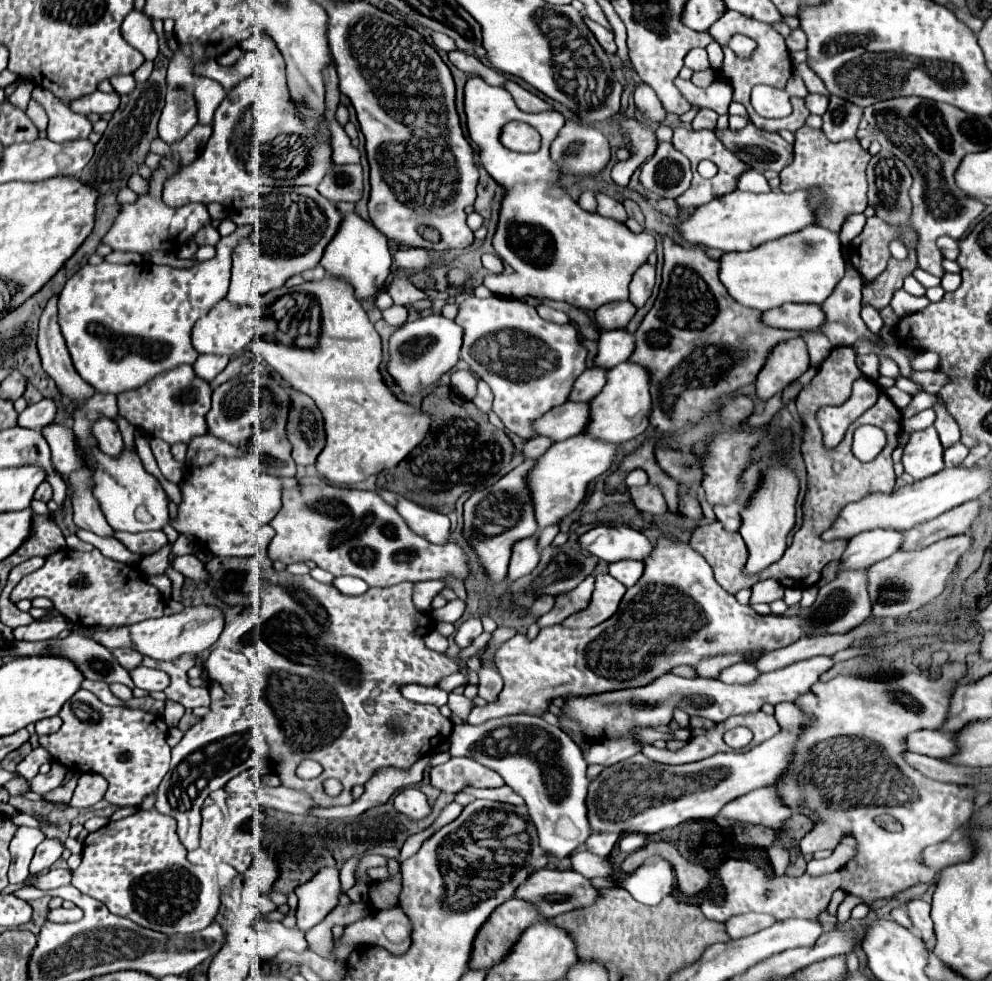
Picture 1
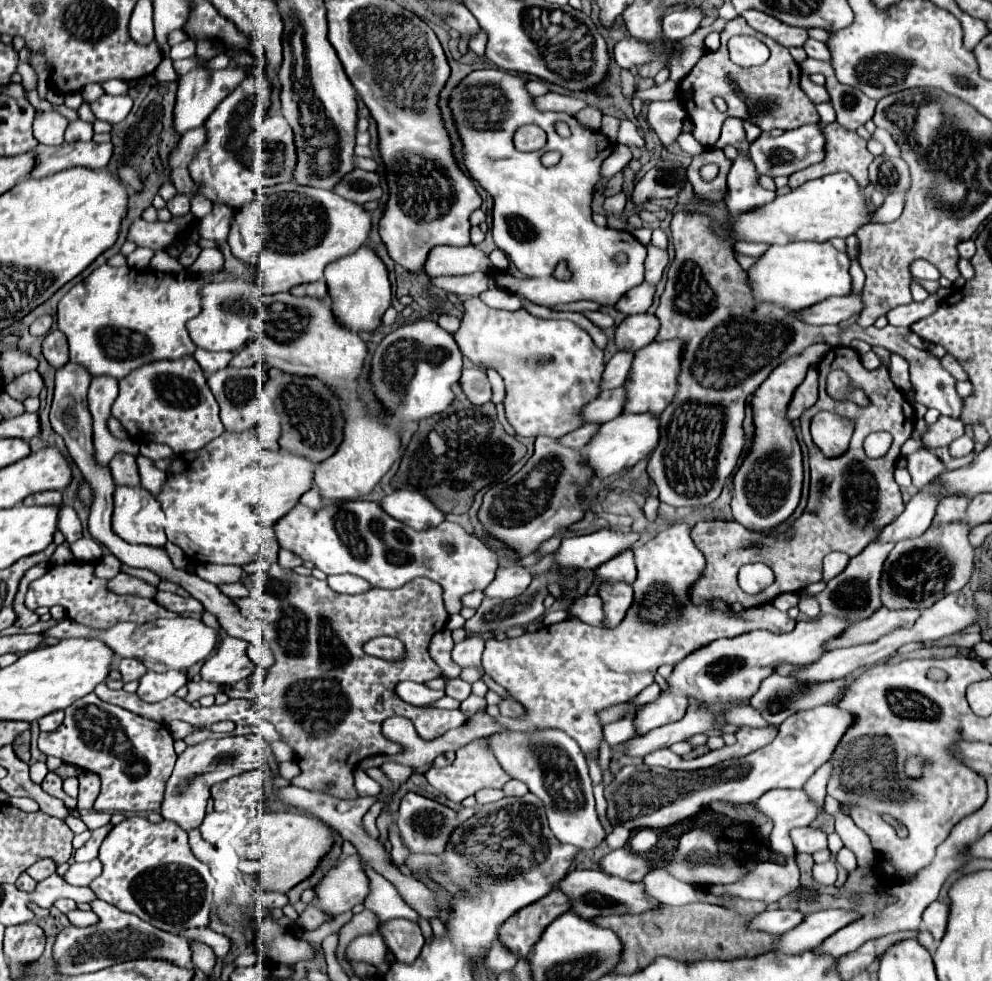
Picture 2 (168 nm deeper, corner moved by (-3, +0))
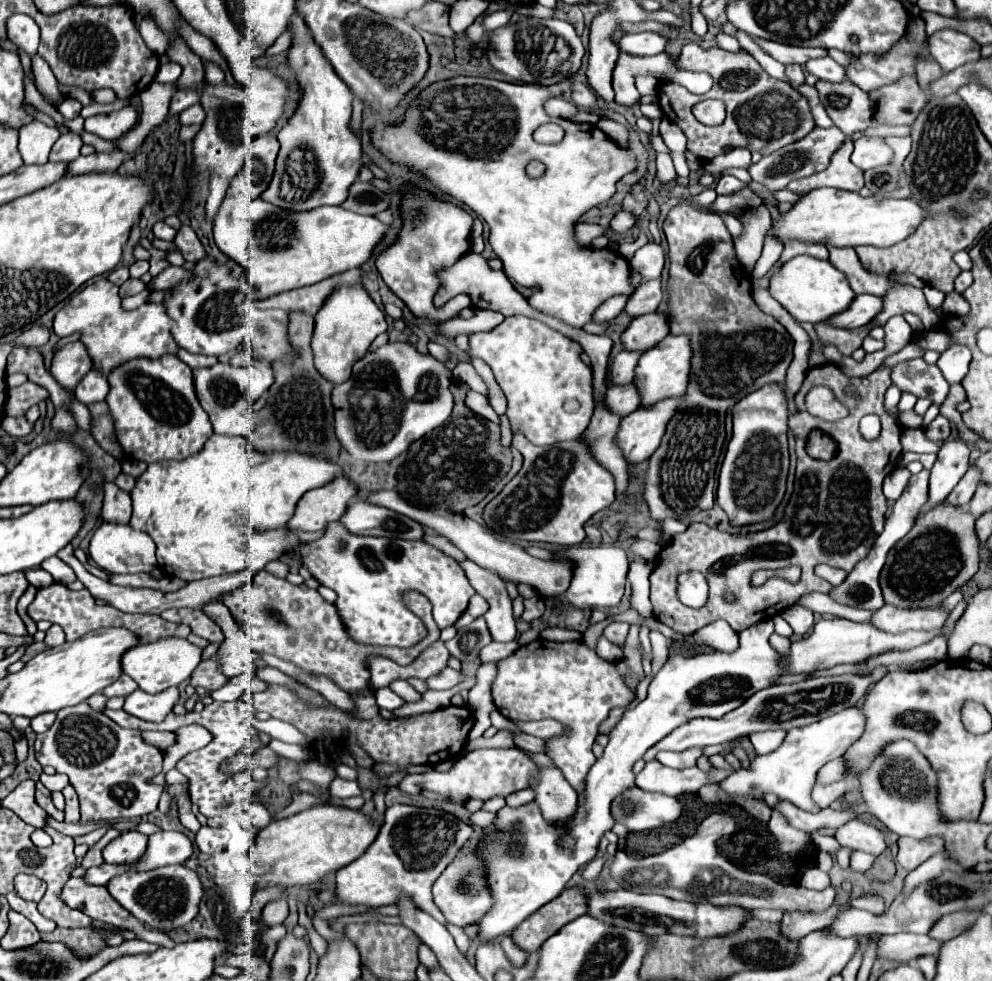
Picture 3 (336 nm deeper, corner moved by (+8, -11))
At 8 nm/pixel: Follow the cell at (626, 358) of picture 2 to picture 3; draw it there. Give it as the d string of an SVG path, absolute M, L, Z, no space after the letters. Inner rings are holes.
M620 352L610 366L610 382L612 384L630 384L634 380L634 370L638 366L642 352Z

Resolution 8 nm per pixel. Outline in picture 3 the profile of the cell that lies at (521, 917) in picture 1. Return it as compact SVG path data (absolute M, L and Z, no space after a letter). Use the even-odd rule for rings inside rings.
M566 888L554 902L548 902L542 910L538 910L538 914L532 914L526 922L522 922L512 938L522 950L532 954L540 950L544 940L556 934L562 926L586 914L586 904L588 896L584 888Z

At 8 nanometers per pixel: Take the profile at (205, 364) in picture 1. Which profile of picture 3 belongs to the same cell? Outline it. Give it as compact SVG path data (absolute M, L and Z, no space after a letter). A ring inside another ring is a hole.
M178 350L178 358L182 362L186 362L192 370L194 368L206 368L206 366L214 366L214 362L218 362L216 356L204 356L204 354L192 354L186 350Z

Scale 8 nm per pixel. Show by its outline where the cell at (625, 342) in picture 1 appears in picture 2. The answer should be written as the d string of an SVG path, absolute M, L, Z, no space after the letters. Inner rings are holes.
M649 313L625 317L625 321L615 329L615 345L619 351L635 353L655 339L657 327L657 317Z

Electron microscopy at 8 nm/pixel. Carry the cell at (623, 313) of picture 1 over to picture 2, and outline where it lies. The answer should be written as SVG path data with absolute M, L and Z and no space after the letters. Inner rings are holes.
M641 283L637 287L633 287L631 291L627 291L615 305L615 309L623 315L637 315L637 313L645 313L651 303L653 303L653 293L655 287L649 287L647 283Z

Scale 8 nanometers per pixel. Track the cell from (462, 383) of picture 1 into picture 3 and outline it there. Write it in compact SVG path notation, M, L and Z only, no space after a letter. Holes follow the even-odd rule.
M470 390L470 392L468 392L468 396L466 396L466 404L468 404L468 406L470 406L470 410L474 410L476 414L482 414L484 418L488 418L488 420L492 420L492 422L500 424L500 416L492 410L492 406L490 406L490 402L488 402L488 398L486 398L486 396L482 396L482 394L478 394L478 392Z

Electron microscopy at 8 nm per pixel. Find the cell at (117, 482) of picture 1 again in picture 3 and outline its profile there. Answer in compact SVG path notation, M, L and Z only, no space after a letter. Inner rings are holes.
M102 524L90 540L90 558L108 574L150 572L156 566L156 546L148 534L134 532L130 526Z

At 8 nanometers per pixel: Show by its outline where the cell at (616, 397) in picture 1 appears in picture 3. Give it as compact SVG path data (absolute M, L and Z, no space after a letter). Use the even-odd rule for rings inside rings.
M668 334L660 344L656 344L652 350L646 350L640 358L634 384L638 386L638 392L642 394L642 404L650 406L650 402L658 402L658 398L684 396L686 386L688 386L688 378L690 378L690 370L692 370L690 336Z

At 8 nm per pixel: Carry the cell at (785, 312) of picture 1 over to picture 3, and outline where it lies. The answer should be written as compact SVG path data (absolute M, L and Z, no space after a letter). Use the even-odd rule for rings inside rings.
M860 294L850 304L850 310L846 314L838 314L838 318L830 318L828 322L842 328L860 328L868 324L872 318L876 318L882 312L884 298L872 296L872 294Z

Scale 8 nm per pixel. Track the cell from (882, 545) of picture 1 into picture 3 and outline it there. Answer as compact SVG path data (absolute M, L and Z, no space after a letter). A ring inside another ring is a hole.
M948 438L940 446L938 458L930 474L930 498L922 508L922 512L942 502L954 490L954 486L968 470L968 456L970 456L968 444L960 438Z

